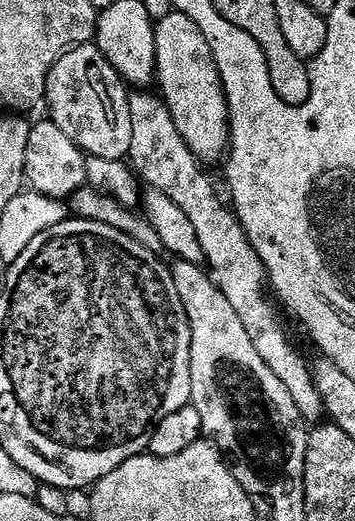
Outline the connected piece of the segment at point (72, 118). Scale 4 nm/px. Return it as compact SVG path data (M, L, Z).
M98 44L77 45L68 53L63 53L51 69L47 80L45 105L51 108L50 120L54 121L87 157L122 161L131 152L133 143L133 119L129 115L129 89L122 77L105 59Z

